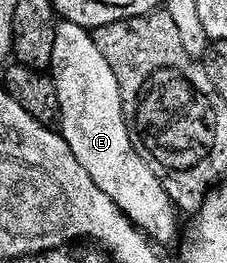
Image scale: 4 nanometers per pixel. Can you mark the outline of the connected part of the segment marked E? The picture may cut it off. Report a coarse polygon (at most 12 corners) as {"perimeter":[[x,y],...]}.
{"perimeter":[[58,22],[59,134],[154,244],[177,207],[131,145],[115,69]]}

